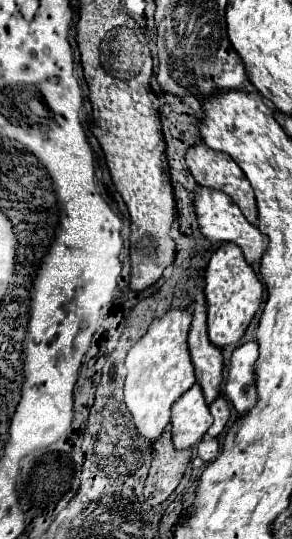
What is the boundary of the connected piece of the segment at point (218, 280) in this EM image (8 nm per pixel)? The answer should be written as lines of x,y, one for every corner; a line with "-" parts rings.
223,243
209,259
205,269
205,303
207,303
207,335
209,341
223,349
235,345
247,331
251,319
255,317
263,301
263,285
257,279
255,271
247,265
241,249
231,243

